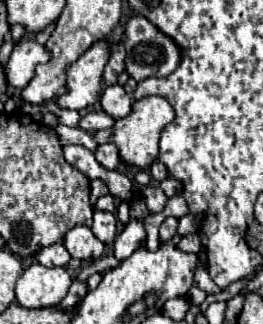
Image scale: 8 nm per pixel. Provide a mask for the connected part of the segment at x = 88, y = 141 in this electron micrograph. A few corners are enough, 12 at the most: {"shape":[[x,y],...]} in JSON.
{"shape":[[58,125],[60,139],[94,151],[98,143],[80,127]]}

